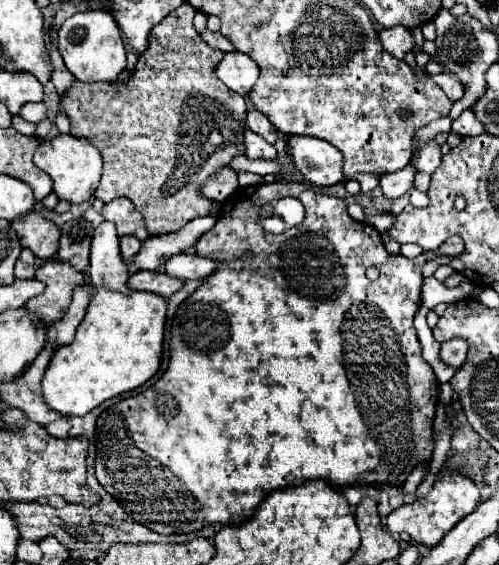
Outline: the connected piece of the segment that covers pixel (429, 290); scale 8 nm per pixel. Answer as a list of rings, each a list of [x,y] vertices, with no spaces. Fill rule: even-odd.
[[[431,278],[423,280],[423,288],[421,288],[421,304],[425,308],[435,308],[437,304],[445,302],[445,304],[453,304],[453,302],[461,302],[465,300],[471,292],[473,292],[473,284],[469,280],[465,280],[461,286],[457,288],[447,288],[443,282]]]

